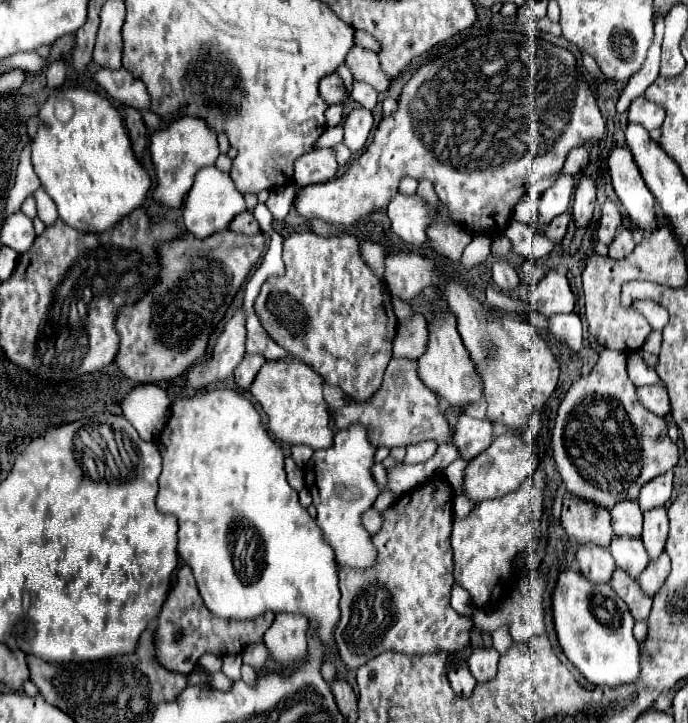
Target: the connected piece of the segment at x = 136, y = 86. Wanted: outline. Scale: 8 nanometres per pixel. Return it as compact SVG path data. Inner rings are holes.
M99 69L95 73L95 81L117 101L139 107L139 109L149 109L149 93L145 83L135 79L129 71L125 69Z

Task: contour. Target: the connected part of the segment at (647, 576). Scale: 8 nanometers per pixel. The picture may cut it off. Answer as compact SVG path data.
M663 553L657 561L651 561L649 567L641 573L641 577L639 577L641 589L643 589L649 597L655 597L657 591L661 589L661 585L665 583L669 571L671 571L669 557L667 557L667 553Z

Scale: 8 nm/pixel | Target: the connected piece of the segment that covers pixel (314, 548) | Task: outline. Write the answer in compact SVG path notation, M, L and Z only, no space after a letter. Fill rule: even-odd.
M213 389L213 391L205 391L201 395L193 395L193 397L183 397L183 399L175 399L171 405L171 417L169 423L165 427L165 431L161 433L159 439L159 451L163 455L163 473L159 477L159 493L157 493L157 509L161 513L171 513L179 519L179 545L177 551L181 555L181 559L191 565L193 575L197 579L197 587L199 593L205 601L205 605L209 607L209 611L221 619L235 619L235 621L247 621L247 619L255 619L259 615L263 615L265 611L273 611L273 613L297 613L297 615L305 615L309 625L315 629L317 639L327 645L329 649L337 651L335 645L335 627L337 627L337 617L339 617L339 585L337 585L337 563L335 563L335 553L329 547L329 543L325 543L321 529L317 527L315 519L309 517L307 509L301 507L297 491L289 487L287 479L285 479L285 469L283 469L283 451L277 443L271 441L271 437L267 435L267 431L261 427L261 417L257 413L257 409L253 407L251 401L247 401L245 397L241 397L239 393L231 391L231 389Z

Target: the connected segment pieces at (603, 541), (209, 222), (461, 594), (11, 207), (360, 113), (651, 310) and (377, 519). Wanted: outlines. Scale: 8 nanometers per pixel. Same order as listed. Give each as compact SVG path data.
M565 495L561 523L571 539L579 545L601 545L609 547L613 539L611 515L603 507L593 507L593 503L585 503Z
M203 167L197 171L195 183L183 201L183 219L185 219L185 227L189 233L193 233L199 239L205 239L221 229L227 229L231 219L241 211L245 211L243 193L237 191L229 173L219 171L217 167Z
M453 585L453 589L451 589L451 605L461 615L473 615L473 611L475 611L475 607L471 605L471 597L467 595L467 591L461 589L461 587L457 587L457 585Z
M27 143L27 147L21 151L15 187L9 191L9 197L7 197L7 215L11 215L13 211L19 211L23 199L29 197L39 187L41 187L41 181L31 163L31 143Z
M357 105L353 107L345 119L343 119L343 129L345 129L345 139L343 143L351 149L351 151L361 151L367 137L369 137L369 131L373 127L373 115L369 109Z
M635 301L635 309L639 309L647 317L653 331L663 331L663 327L667 325L669 315L661 305L651 303L651 301Z
M367 509L361 515L361 525L373 535L373 531L379 531L379 527L381 527L381 513L375 509Z

